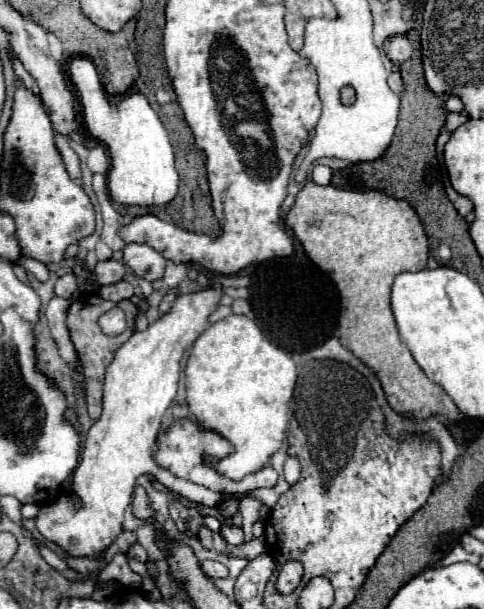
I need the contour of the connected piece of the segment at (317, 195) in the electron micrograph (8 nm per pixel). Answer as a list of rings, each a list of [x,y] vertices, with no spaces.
[[[309,181],[297,193],[285,225],[293,229],[309,259],[337,285],[341,295],[339,339],[377,373],[389,405],[397,413],[411,411],[419,419],[435,413],[457,419],[459,411],[451,397],[427,379],[407,345],[401,343],[389,305],[395,275],[425,269],[429,257],[425,225],[415,209],[405,199],[395,199],[383,191],[345,191]]]

